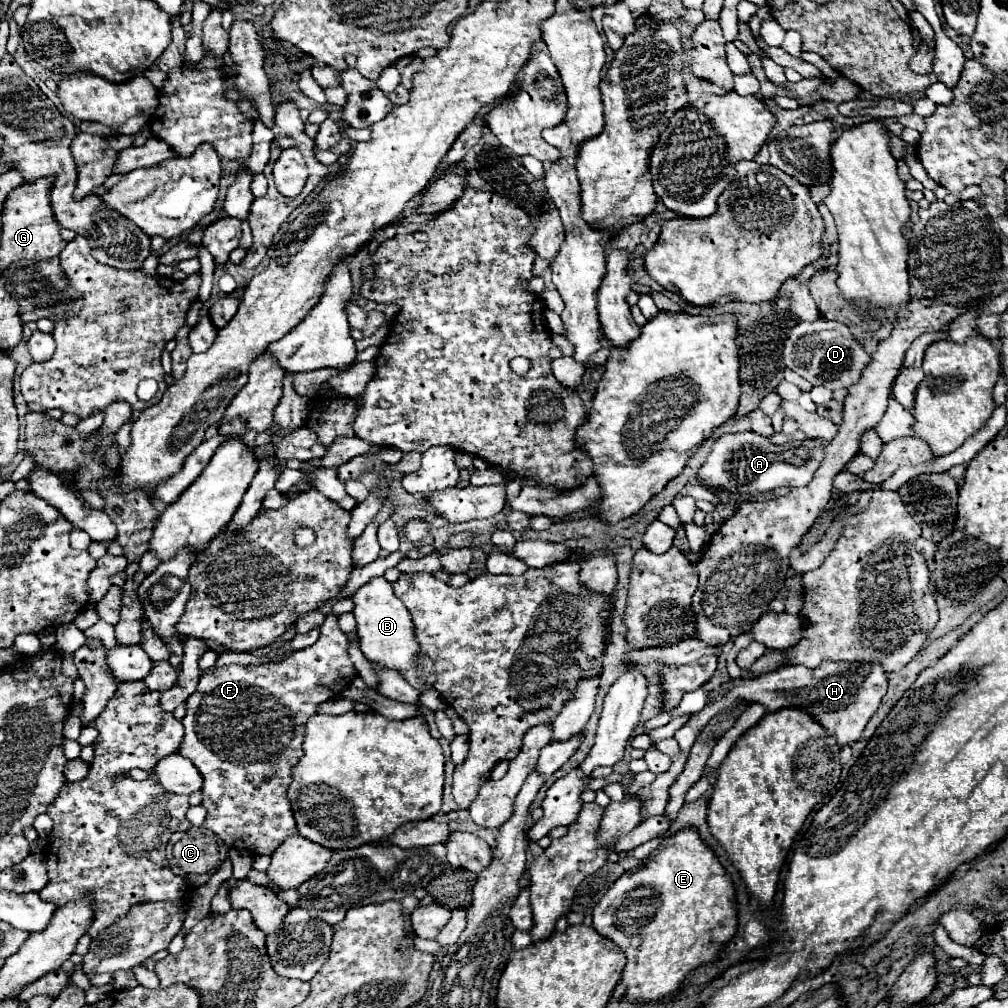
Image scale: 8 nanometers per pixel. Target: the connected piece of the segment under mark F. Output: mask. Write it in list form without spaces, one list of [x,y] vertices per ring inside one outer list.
[[[332,614],[326,616],[314,646],[298,650],[282,662],[254,666],[230,664],[202,674],[196,692],[186,700],[188,712],[182,720],[186,734],[180,748],[180,754],[192,760],[204,776],[202,806],[208,810],[208,816],[202,826],[220,836],[228,846],[234,846],[236,840],[240,840],[240,848],[252,854],[272,854],[288,836],[294,836],[298,830],[286,788],[292,780],[294,764],[304,754],[302,742],[306,722],[316,714],[318,704],[334,700],[356,674],[358,672],[348,656],[348,638],[338,628],[338,618]]]

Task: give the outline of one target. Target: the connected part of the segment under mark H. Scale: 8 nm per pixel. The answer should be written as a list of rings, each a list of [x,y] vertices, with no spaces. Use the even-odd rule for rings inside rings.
[[[832,660],[822,662],[814,670],[806,668],[806,666],[786,666],[776,672],[762,674],[756,680],[734,680],[734,688],[724,696],[720,696],[718,690],[714,690],[712,694],[716,696],[716,700],[712,704],[704,706],[704,710],[700,710],[698,714],[694,714],[690,718],[690,722],[674,734],[674,738],[680,744],[680,754],[672,758],[670,769],[659,774],[654,782],[638,791],[637,795],[639,794],[639,797],[644,800],[642,817],[648,818],[665,812],[669,800],[669,788],[680,776],[680,772],[684,770],[690,748],[694,746],[700,728],[704,728],[710,718],[714,718],[718,712],[732,706],[736,700],[742,698],[748,702],[752,702],[752,700],[760,702],[770,712],[780,710],[782,706],[800,708],[800,710],[812,714],[816,720],[820,720],[820,724],[826,726],[826,730],[832,736],[836,736],[840,746],[846,746],[846,744],[860,740],[868,720],[878,710],[880,700],[884,698],[886,692],[888,692],[888,676],[886,676],[884,668],[880,668],[880,664],[856,664],[856,662],[832,662]]]

